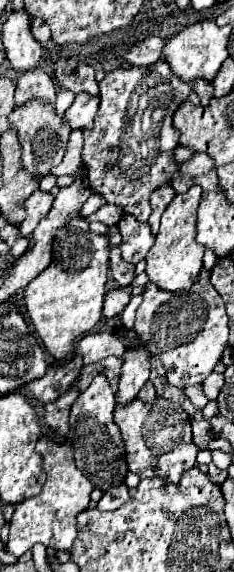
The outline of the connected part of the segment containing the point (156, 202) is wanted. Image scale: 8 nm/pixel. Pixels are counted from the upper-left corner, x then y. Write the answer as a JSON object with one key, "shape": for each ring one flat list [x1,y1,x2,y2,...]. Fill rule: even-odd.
{"shape":[[160,185,160,189,156,189,150,197,150,205,152,205,152,213,150,213,150,219,148,219,148,225,152,227,152,233,158,233,158,225,160,225,160,215,164,213,164,209,168,207,168,203,172,201,174,197,174,189,172,185]]}

